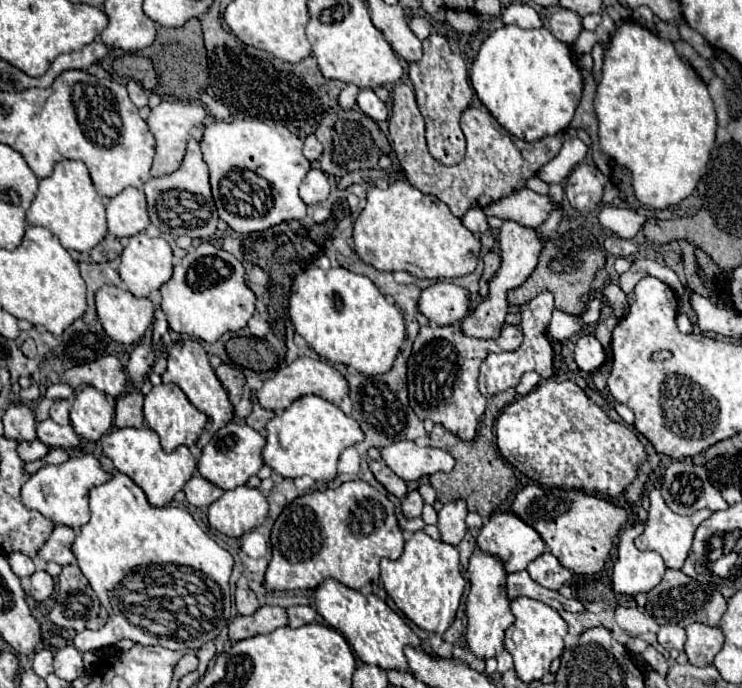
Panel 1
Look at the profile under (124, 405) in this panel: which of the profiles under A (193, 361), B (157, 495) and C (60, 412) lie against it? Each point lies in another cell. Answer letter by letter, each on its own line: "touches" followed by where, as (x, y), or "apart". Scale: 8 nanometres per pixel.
A: apart
B: touches (129, 427)
C: apart

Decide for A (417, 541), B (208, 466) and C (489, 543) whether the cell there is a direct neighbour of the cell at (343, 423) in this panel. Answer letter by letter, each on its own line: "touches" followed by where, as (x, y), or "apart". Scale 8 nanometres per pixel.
A: apart
B: touches (262, 449)
C: apart

